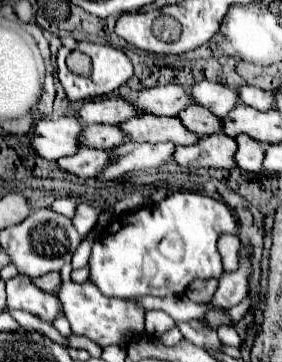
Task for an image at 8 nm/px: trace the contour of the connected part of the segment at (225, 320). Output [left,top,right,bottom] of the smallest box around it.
[205,308,231,328]

